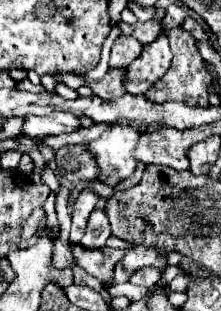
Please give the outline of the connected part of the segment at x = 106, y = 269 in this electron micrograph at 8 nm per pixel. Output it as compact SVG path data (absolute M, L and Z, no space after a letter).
M70 246L72 254L76 256L78 266L82 266L88 274L98 278L106 288L112 286L114 266L124 256L122 250L112 248L100 248L100 250L80 250L80 246Z

